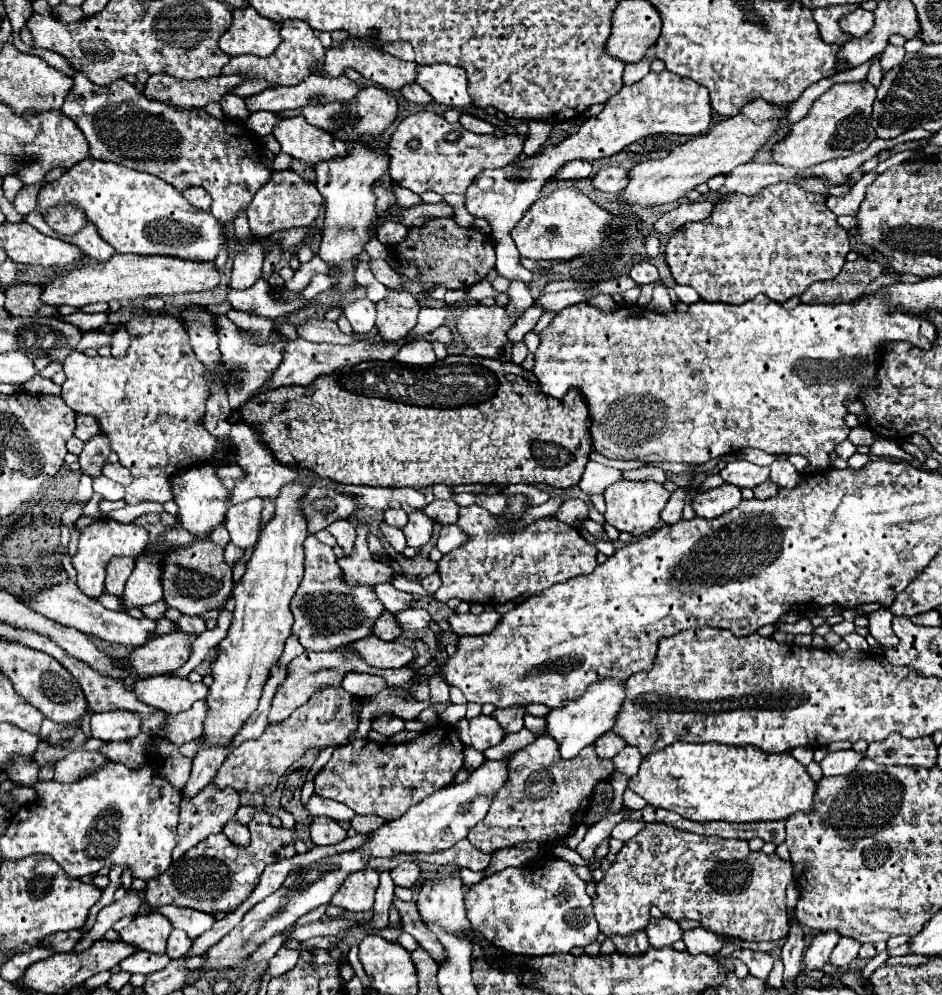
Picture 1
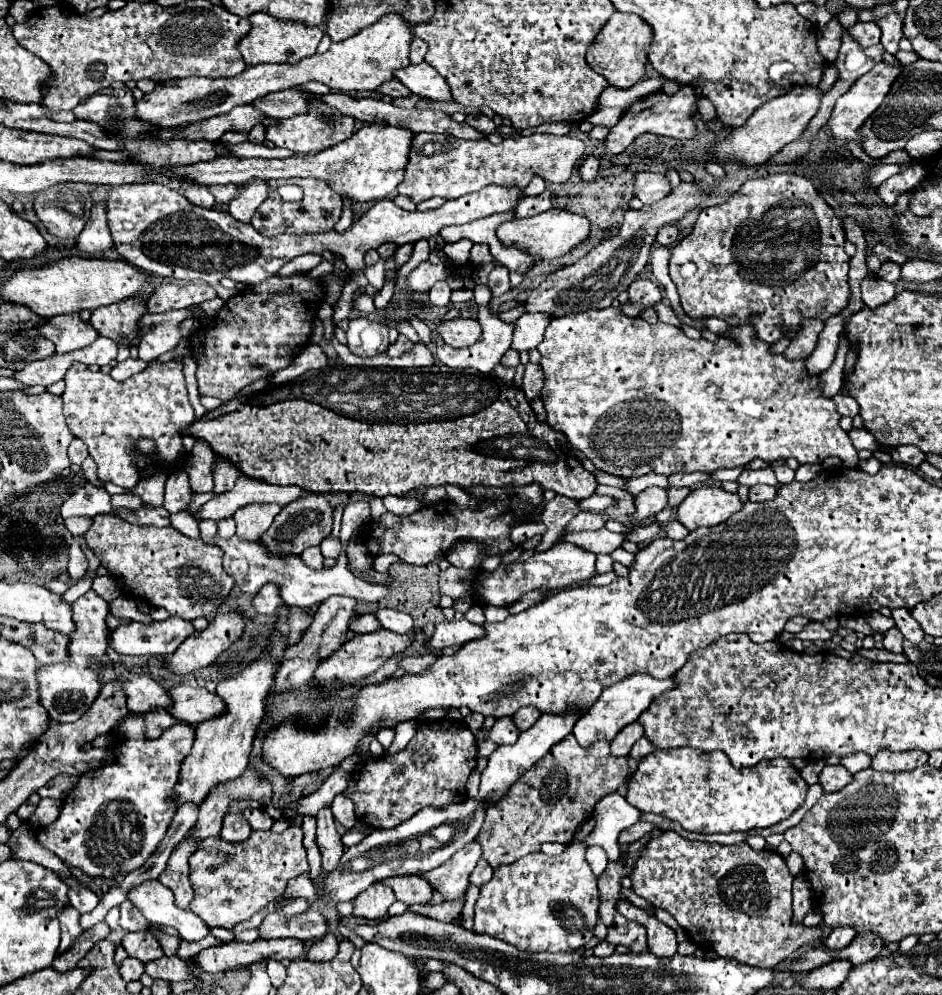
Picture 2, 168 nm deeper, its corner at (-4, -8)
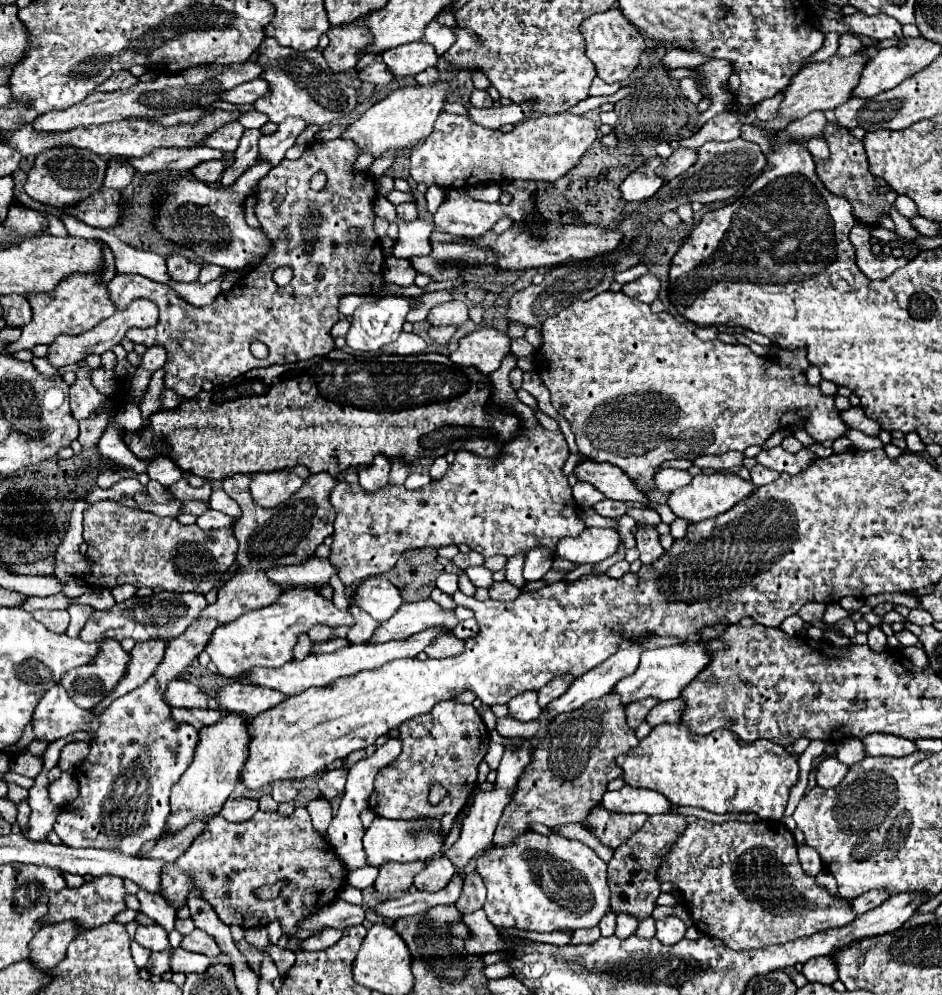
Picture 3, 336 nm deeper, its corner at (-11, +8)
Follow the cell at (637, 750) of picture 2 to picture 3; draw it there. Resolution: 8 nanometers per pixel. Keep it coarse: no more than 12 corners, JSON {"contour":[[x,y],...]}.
{"contour":[[680,698],[658,702],[646,716],[654,728],[680,722],[684,702]]}

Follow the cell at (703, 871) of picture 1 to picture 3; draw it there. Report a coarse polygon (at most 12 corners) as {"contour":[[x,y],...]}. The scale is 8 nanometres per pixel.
{"contour":[[782,822],[686,826],[656,870],[732,950],[856,918]]}

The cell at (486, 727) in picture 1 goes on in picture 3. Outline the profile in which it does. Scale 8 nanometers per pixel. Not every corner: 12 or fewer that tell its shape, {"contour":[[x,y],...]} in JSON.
{"contour":[[524,692],[508,702],[508,716],[530,722],[540,716],[536,692]]}

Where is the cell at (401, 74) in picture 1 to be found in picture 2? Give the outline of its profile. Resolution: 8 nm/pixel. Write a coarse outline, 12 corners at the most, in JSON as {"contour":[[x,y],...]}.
{"contour":[[385,14],[299,64],[159,82],[135,118],[175,128],[309,80],[375,90],[409,62],[411,24]]}

